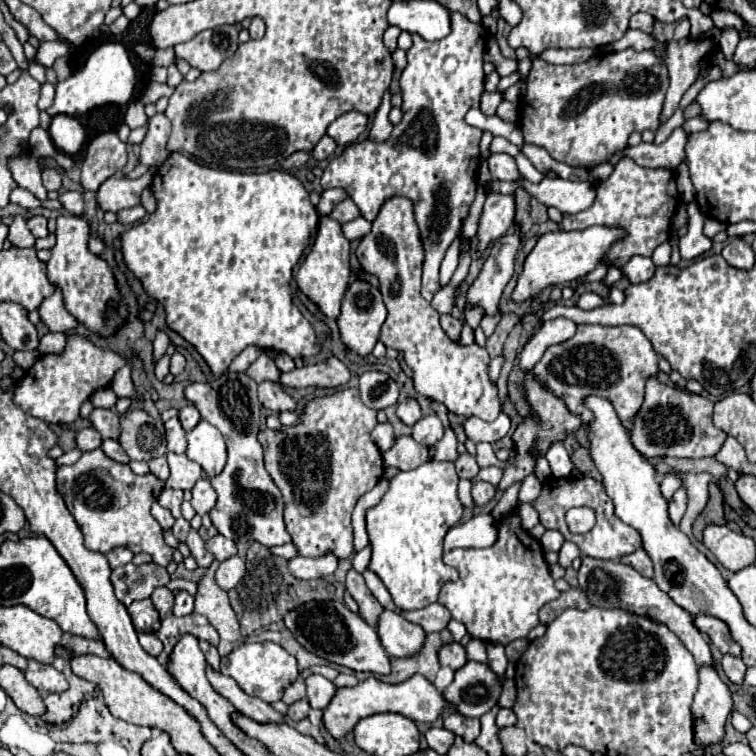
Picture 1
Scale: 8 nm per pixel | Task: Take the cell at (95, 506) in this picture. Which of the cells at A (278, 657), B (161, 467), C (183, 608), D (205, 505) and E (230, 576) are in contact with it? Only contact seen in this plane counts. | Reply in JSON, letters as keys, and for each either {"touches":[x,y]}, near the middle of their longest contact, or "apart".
{"A":"apart","B":{"touches":[157,477]},"C":"apart","D":"apart","E":"apart"}

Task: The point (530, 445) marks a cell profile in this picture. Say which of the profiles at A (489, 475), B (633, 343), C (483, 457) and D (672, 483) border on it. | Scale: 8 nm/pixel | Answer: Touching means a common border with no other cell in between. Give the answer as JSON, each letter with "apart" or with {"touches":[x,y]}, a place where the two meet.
{"A":{"touches":[500,478]},"B":{"touches":[557,396]},"C":{"touches":[513,459]},"D":"apart"}

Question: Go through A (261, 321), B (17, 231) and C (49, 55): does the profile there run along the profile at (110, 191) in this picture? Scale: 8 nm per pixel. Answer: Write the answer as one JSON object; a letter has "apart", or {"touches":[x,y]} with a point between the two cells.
{"A":{"touches":[152,178]},"B":"apart","C":"apart"}

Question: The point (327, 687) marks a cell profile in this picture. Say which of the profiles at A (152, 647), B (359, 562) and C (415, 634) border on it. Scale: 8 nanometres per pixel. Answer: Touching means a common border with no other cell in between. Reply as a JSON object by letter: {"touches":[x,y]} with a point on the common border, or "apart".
{"A":"apart","B":"apart","C":"apart"}

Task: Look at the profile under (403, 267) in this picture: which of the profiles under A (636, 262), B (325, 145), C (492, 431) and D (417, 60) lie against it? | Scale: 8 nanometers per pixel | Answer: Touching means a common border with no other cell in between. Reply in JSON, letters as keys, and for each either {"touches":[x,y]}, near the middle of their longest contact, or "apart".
{"A":"apart","B":"apart","C":{"touches":[484,419]},"D":{"touches":[418,235]}}

